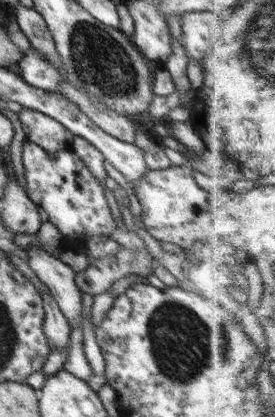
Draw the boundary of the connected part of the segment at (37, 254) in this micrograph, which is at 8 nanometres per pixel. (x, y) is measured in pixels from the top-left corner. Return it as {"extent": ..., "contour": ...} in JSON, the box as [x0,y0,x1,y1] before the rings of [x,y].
{"extent":[26,244,83,328],"contour":[[[34,244],[26,248],[27,263],[48,287],[71,328],[78,324],[83,294],[75,281],[75,271]]]}

